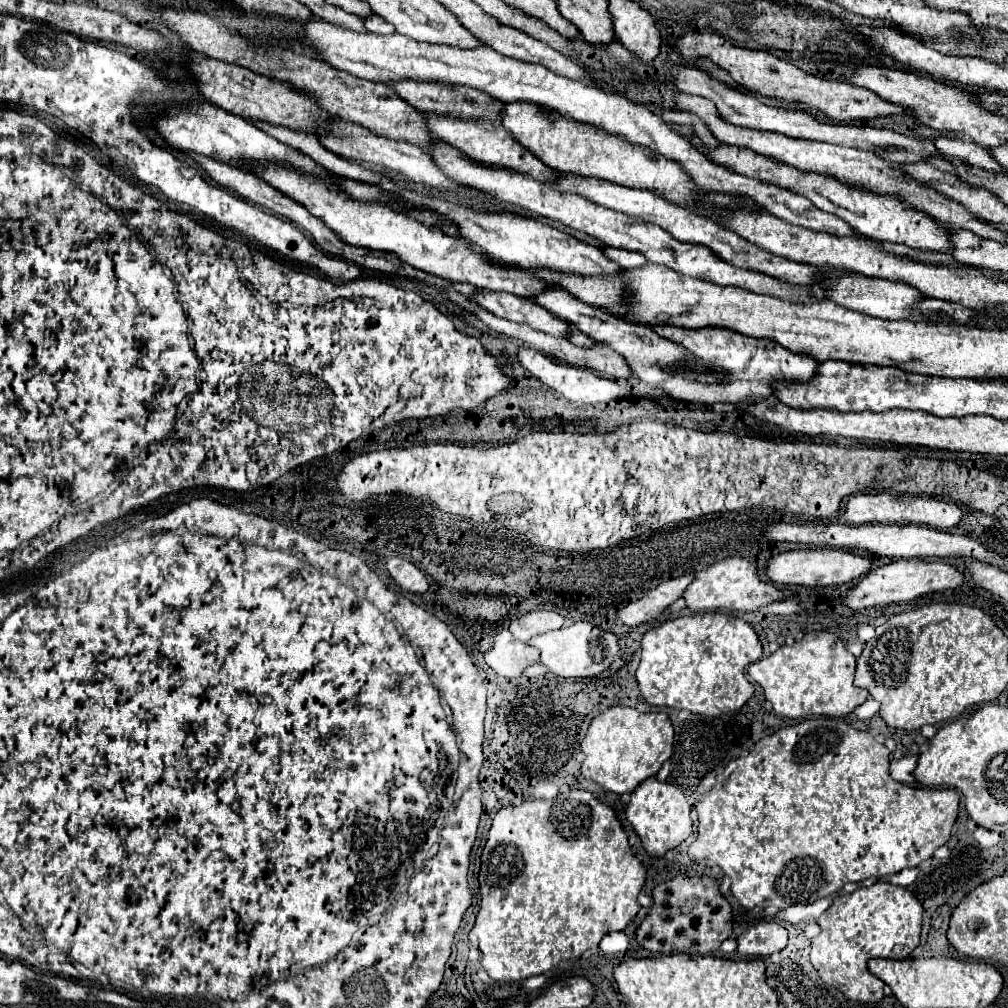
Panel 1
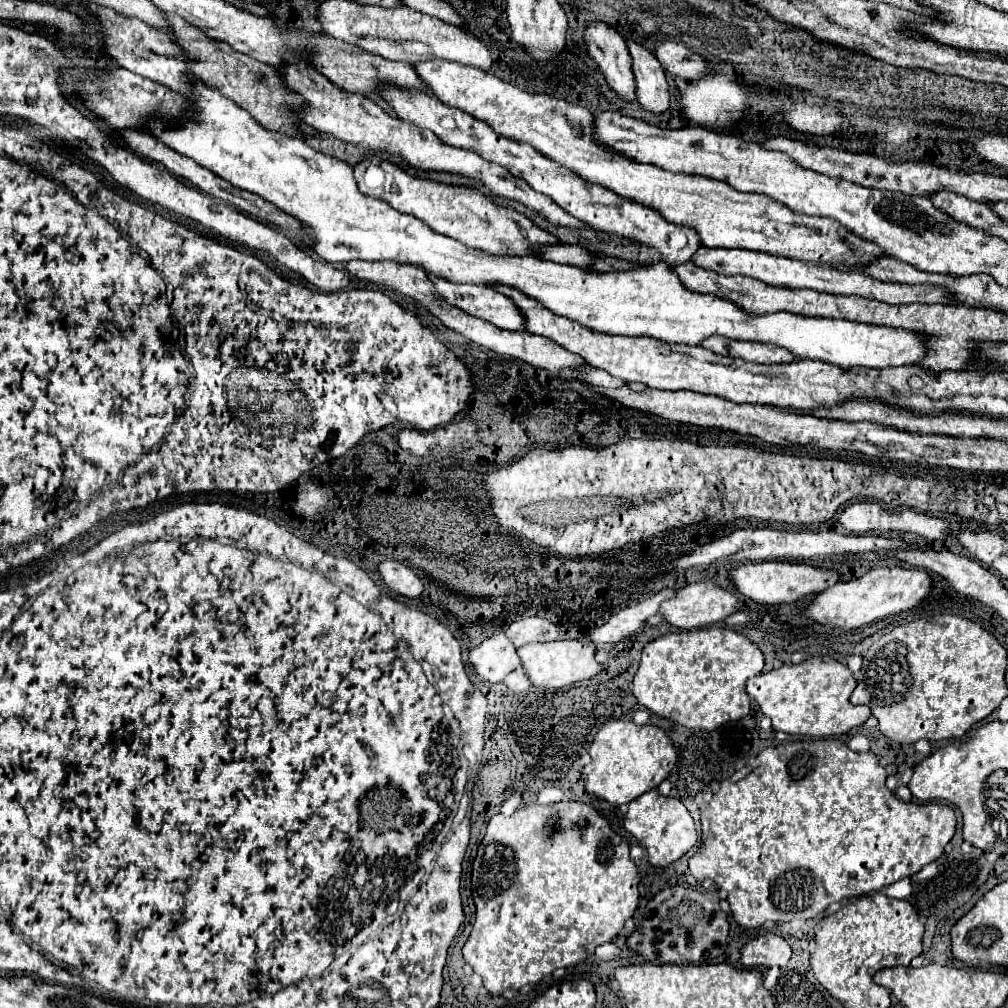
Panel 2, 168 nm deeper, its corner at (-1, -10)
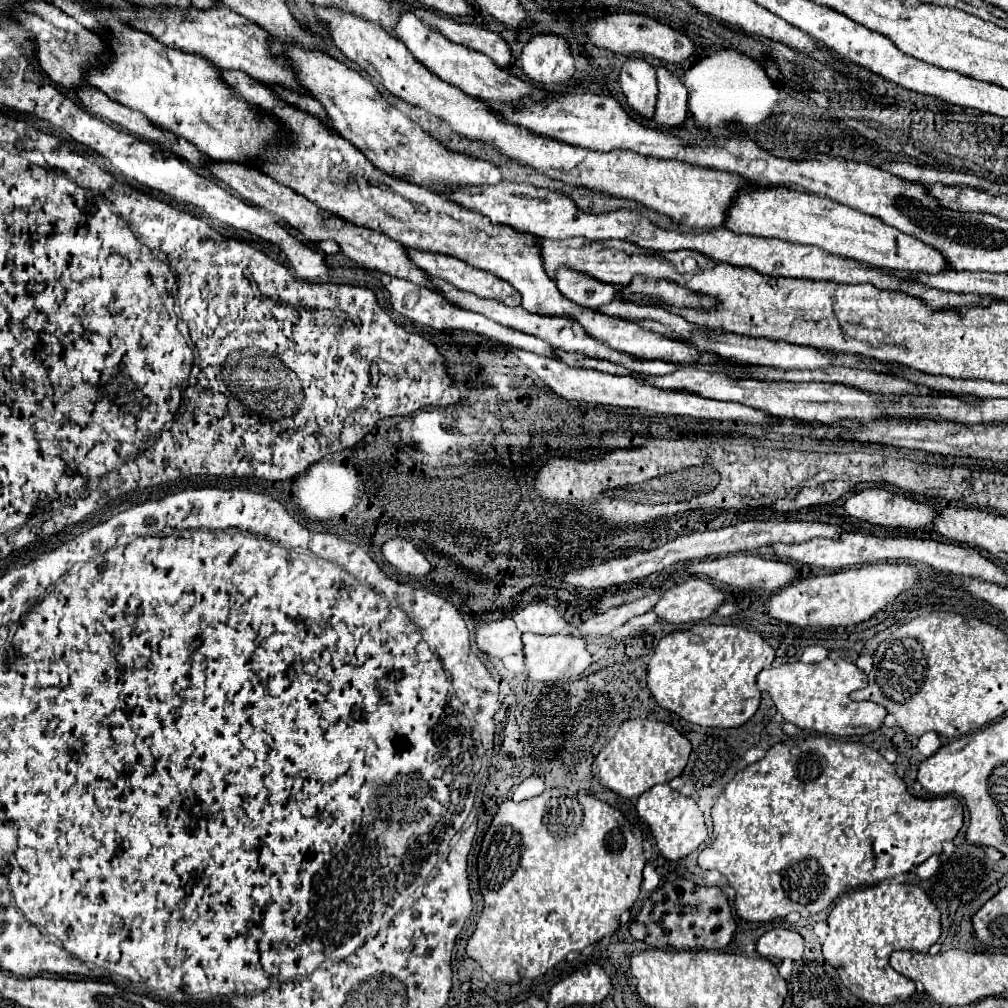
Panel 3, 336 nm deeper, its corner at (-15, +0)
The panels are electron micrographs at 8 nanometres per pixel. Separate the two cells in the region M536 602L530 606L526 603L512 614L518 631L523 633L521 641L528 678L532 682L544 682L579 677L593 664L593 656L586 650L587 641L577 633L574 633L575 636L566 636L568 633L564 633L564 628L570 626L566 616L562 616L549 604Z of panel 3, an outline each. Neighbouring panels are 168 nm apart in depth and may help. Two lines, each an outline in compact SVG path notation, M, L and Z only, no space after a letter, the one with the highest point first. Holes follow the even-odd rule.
M536 601L537 604L524 604L524 607L512 614L512 619L522 633L539 635L561 635L564 628L570 626L565 617L553 606Z
M523 633L521 641L524 651L524 664L528 672L528 678L532 682L558 681L561 679L576 678L585 672L593 664L593 656L589 654L587 641L577 633L575 636L539 635Z

